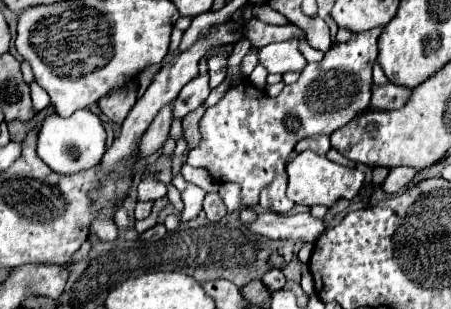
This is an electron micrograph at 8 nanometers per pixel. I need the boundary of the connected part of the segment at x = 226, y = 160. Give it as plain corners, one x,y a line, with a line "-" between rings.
382,27
352,33
346,43
334,41
322,61
308,63
300,79
292,85
284,85
282,93
276,97
268,97
266,91
254,87
242,75
242,59
252,43
240,39
228,57
228,77
232,79
232,85
220,103
206,109
199,123
204,139
189,152
186,162
206,169
218,183
238,183
242,187
242,205
254,207
262,187
266,187
276,173
286,171
286,157
292,153
298,139
318,133
332,135
370,107
372,65
378,57
376,43
380,33

